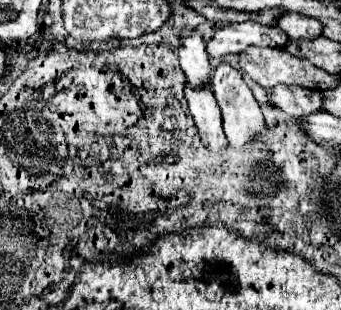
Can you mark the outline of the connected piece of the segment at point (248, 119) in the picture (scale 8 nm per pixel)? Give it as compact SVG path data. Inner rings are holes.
M220 63L216 69L214 69L214 75L212 75L212 89L214 89L214 95L216 95L216 101L218 101L218 107L222 111L222 119L224 119L224 133L230 141L232 147L242 147L250 137L266 131L266 125L264 125L264 117L262 117L262 111L252 95L252 91L248 89L248 85L244 83L242 79L242 73L238 69L234 69L232 65L228 63Z

